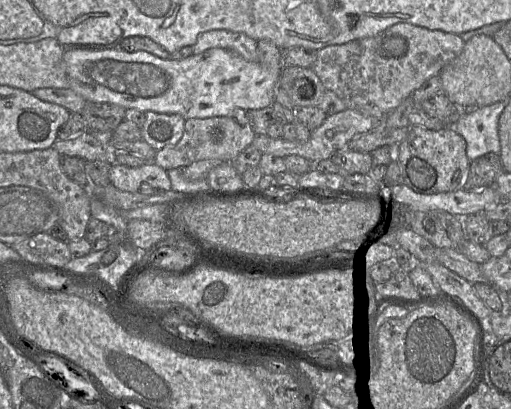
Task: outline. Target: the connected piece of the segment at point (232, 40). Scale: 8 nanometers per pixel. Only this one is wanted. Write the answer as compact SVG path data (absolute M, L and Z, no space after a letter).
M223 29L204 32L192 46L192 52L199 54L210 48L231 50L249 62L258 62L257 42L244 33Z

